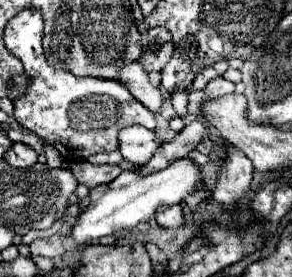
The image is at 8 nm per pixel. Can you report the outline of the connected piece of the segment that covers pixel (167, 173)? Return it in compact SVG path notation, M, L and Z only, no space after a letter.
M179 159L179 161L171 163L167 169L151 173L151 175L139 175L137 171L123 171L113 183L91 189L91 195L89 195L91 203L81 213L71 235L57 233L49 239L37 239L29 245L29 249L33 255L51 257L51 259L61 257L69 251L77 251L79 245L97 243L99 237L113 235L115 231L123 231L123 229L133 229L141 221L149 221L155 215L157 207L181 203L187 195L191 195L197 189L199 183L201 183L199 167L195 163L191 163L189 159Z

